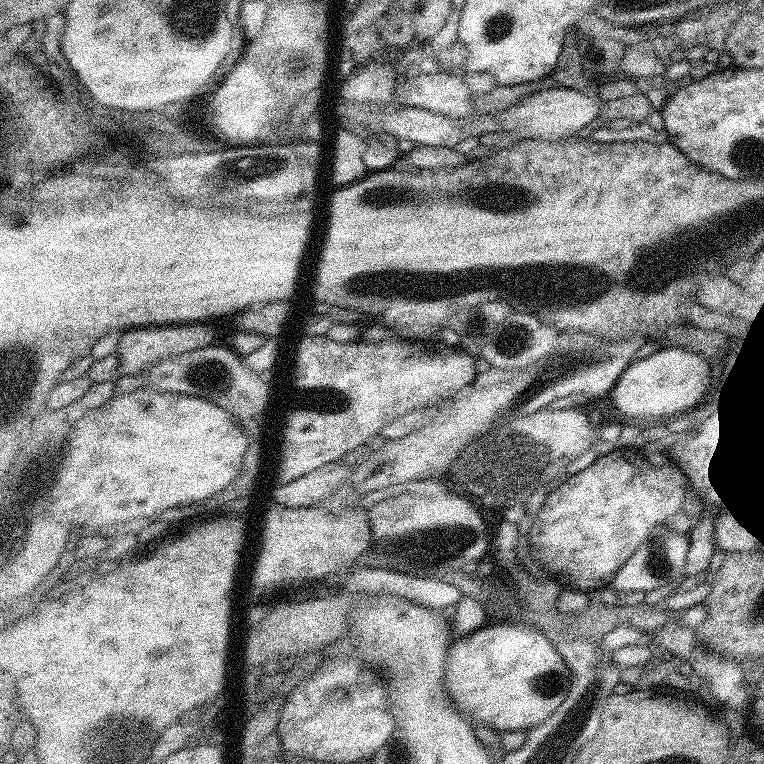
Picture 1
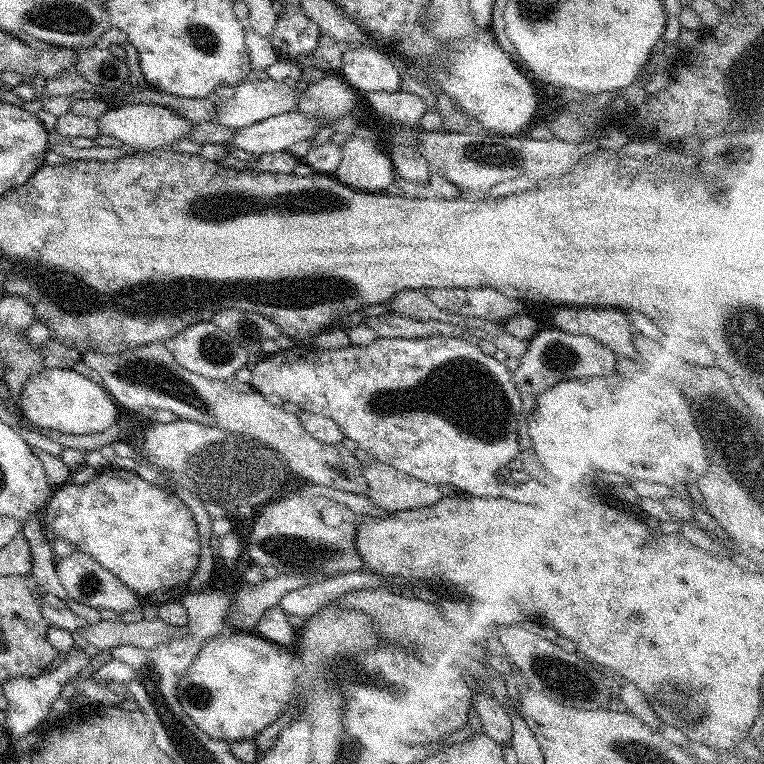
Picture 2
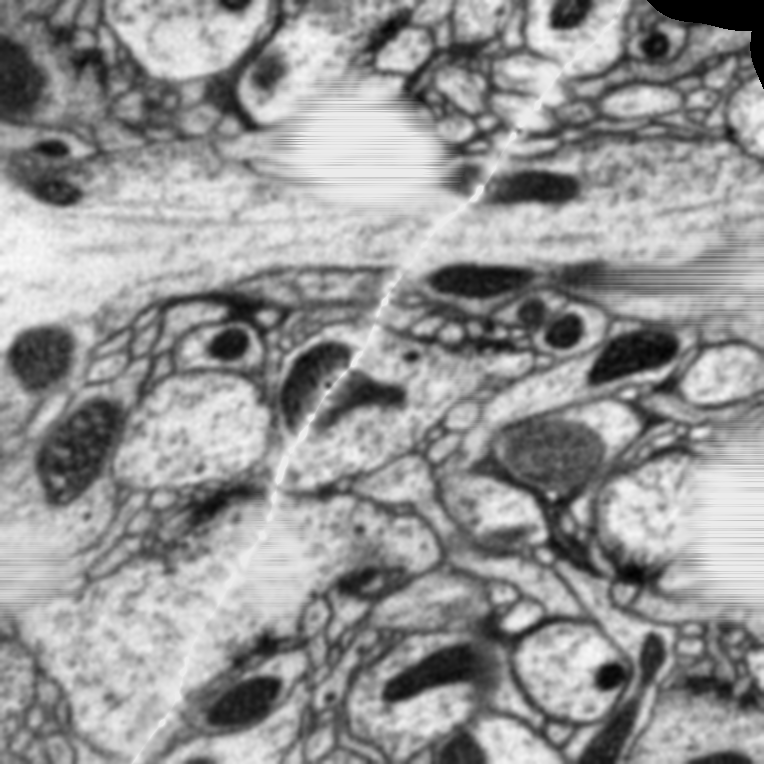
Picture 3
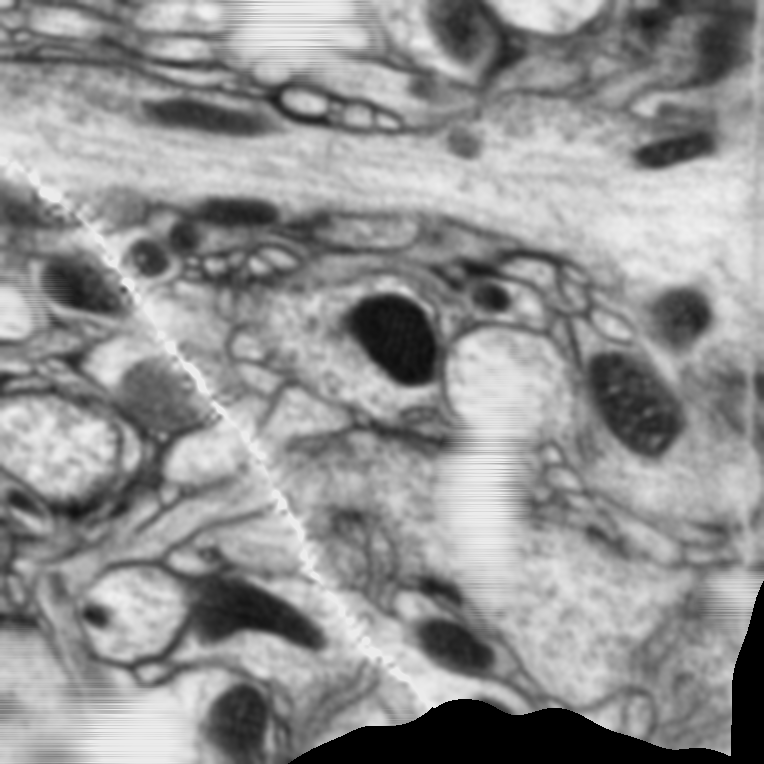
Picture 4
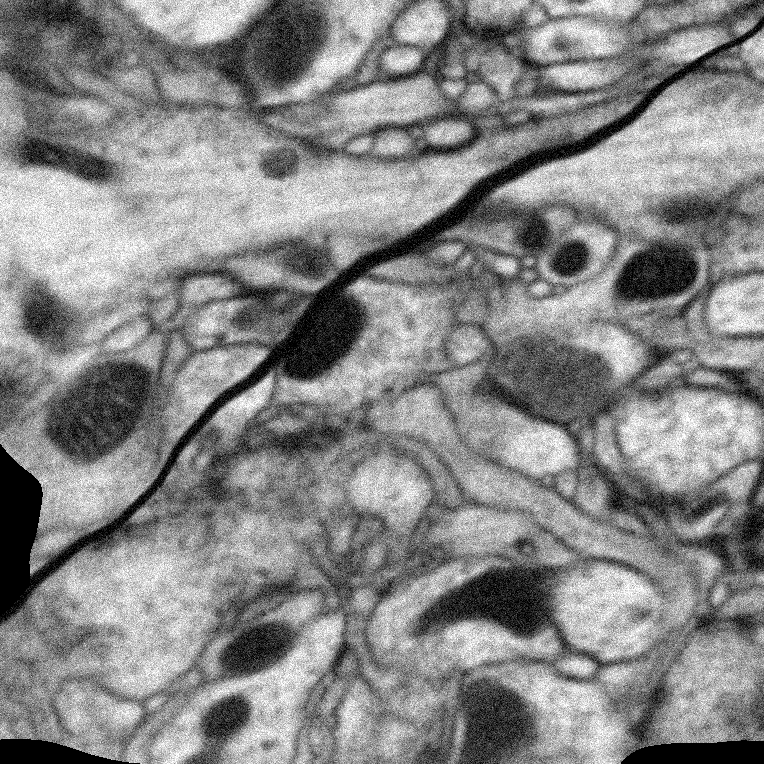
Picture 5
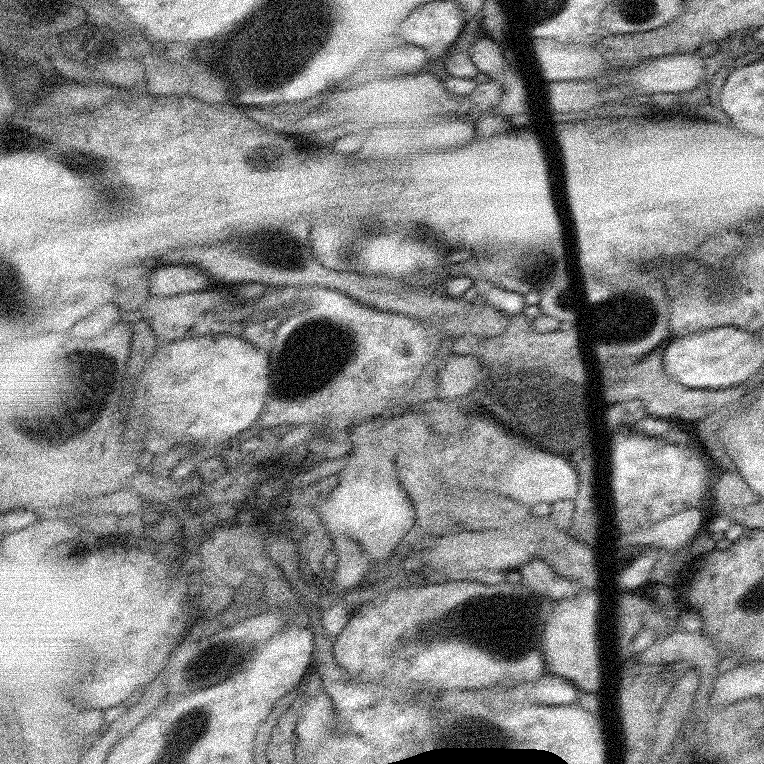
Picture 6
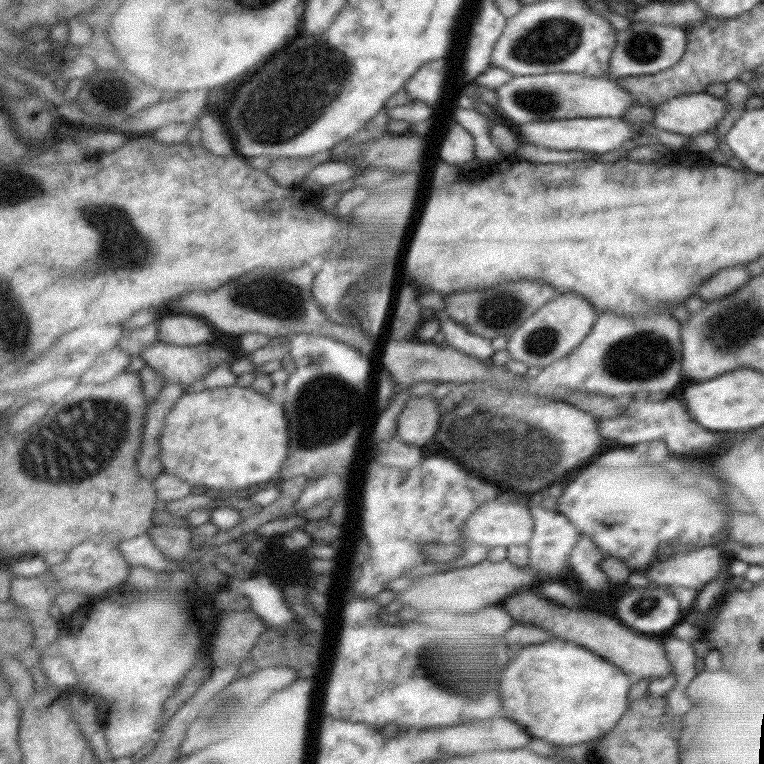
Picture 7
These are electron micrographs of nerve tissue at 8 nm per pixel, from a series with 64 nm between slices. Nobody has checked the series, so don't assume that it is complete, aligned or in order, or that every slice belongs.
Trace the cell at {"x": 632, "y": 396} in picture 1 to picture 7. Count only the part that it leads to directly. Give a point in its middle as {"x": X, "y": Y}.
{"x": 742, "y": 400}

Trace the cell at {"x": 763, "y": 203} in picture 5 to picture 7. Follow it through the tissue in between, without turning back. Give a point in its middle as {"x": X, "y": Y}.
{"x": 727, "y": 282}

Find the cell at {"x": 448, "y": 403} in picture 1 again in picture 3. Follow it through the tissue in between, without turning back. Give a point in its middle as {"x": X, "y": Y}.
{"x": 466, "y": 414}

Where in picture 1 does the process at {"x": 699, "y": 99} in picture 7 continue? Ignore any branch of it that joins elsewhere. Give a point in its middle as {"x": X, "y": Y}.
{"x": 553, "y": 115}

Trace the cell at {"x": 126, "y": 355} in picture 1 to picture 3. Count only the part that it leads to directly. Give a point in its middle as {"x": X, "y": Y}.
{"x": 184, "y": 316}

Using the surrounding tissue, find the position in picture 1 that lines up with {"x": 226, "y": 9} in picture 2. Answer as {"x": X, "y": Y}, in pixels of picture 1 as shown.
{"x": 472, "y": 0}

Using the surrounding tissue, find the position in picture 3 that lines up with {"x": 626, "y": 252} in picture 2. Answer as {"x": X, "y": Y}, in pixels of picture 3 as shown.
{"x": 161, "y": 246}

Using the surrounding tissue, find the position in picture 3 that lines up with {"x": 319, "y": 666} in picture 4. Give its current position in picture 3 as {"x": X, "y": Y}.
{"x": 388, "y": 718}

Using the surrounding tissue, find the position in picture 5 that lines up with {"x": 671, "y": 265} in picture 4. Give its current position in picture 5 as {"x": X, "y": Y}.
{"x": 68, "y": 274}

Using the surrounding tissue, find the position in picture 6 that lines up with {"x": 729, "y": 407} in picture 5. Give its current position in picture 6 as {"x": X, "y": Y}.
{"x": 675, "y": 456}

